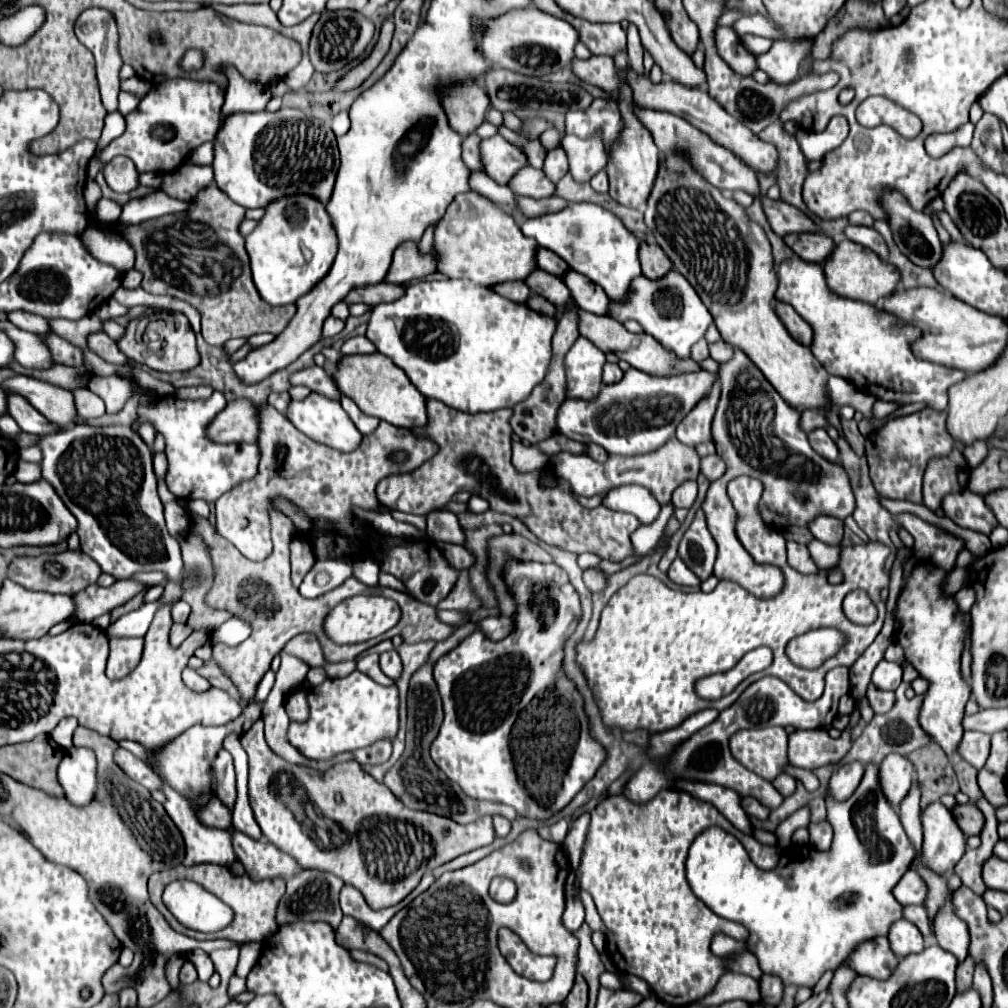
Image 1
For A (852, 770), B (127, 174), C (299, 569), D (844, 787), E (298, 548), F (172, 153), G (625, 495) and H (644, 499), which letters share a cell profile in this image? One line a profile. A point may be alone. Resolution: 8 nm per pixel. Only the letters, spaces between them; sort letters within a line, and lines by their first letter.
A D
B
C E
F
G H

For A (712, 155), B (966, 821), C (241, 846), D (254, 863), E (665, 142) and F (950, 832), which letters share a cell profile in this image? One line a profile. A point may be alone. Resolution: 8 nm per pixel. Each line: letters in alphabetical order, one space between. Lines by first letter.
A E
B
C D
F

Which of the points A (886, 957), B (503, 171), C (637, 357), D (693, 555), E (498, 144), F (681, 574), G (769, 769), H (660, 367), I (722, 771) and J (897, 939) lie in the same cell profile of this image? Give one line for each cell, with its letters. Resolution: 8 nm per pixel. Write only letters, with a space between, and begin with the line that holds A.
A
B E
C H
D
F
G
I
J

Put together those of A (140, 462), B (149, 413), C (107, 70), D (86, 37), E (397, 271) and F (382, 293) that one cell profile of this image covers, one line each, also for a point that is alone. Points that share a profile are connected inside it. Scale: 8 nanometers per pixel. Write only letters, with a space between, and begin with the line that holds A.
A
B
C D
E
F

